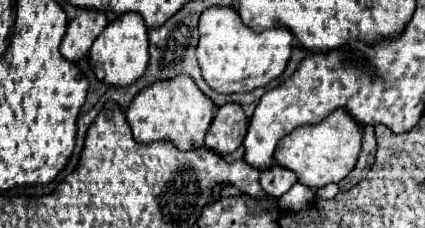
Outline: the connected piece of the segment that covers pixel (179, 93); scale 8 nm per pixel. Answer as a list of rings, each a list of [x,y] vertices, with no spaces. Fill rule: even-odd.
[[[177,75],[175,79],[165,79],[145,87],[135,95],[131,107],[127,107],[127,121],[133,129],[133,137],[139,143],[151,143],[159,139],[173,141],[179,149],[195,149],[203,145],[203,139],[215,117],[215,103],[195,87],[195,81],[187,75]]]

